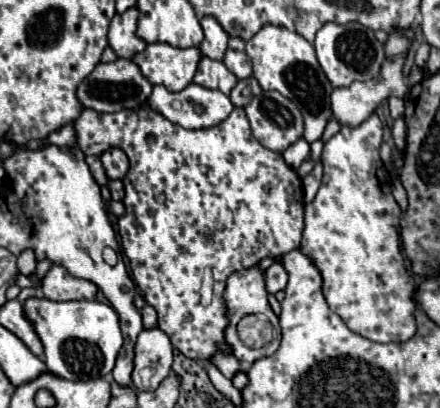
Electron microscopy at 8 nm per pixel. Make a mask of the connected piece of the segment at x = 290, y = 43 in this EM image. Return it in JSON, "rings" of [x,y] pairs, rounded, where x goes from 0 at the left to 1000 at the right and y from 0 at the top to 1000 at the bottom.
{"rings":[[[600,61],[568,100],[559,100],[559,135],[573,145],[577,189],[600,223],[636,223],[645,238],[655,238],[682,262],[695,306],[691,341],[700,350],[727,341],[741,301],[755,292],[750,228],[759,213],[723,159],[714,110],[677,81],[655,76],[650,66]]]}

